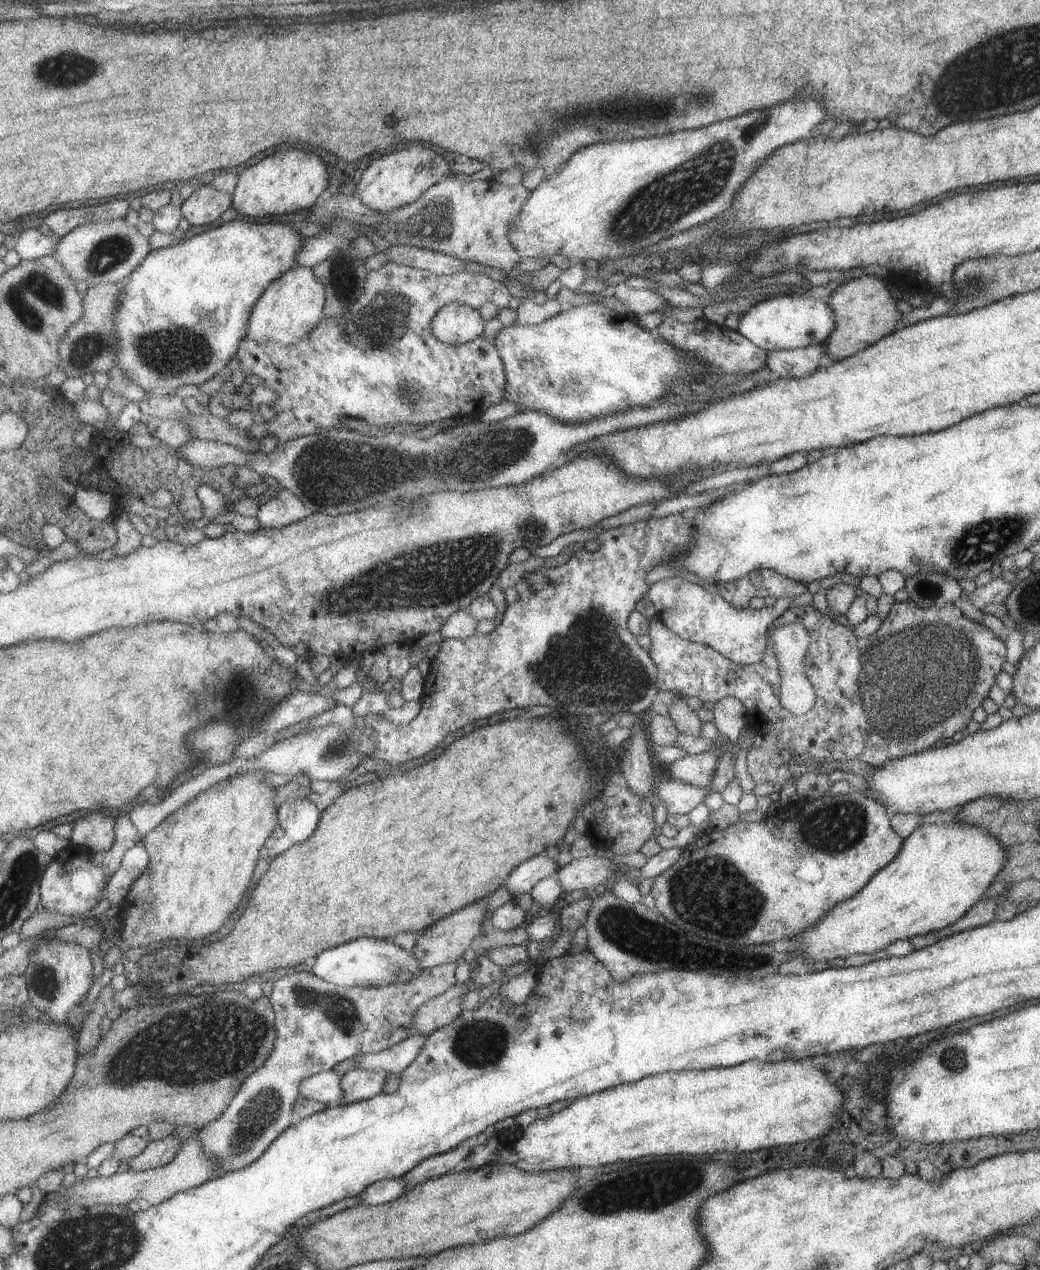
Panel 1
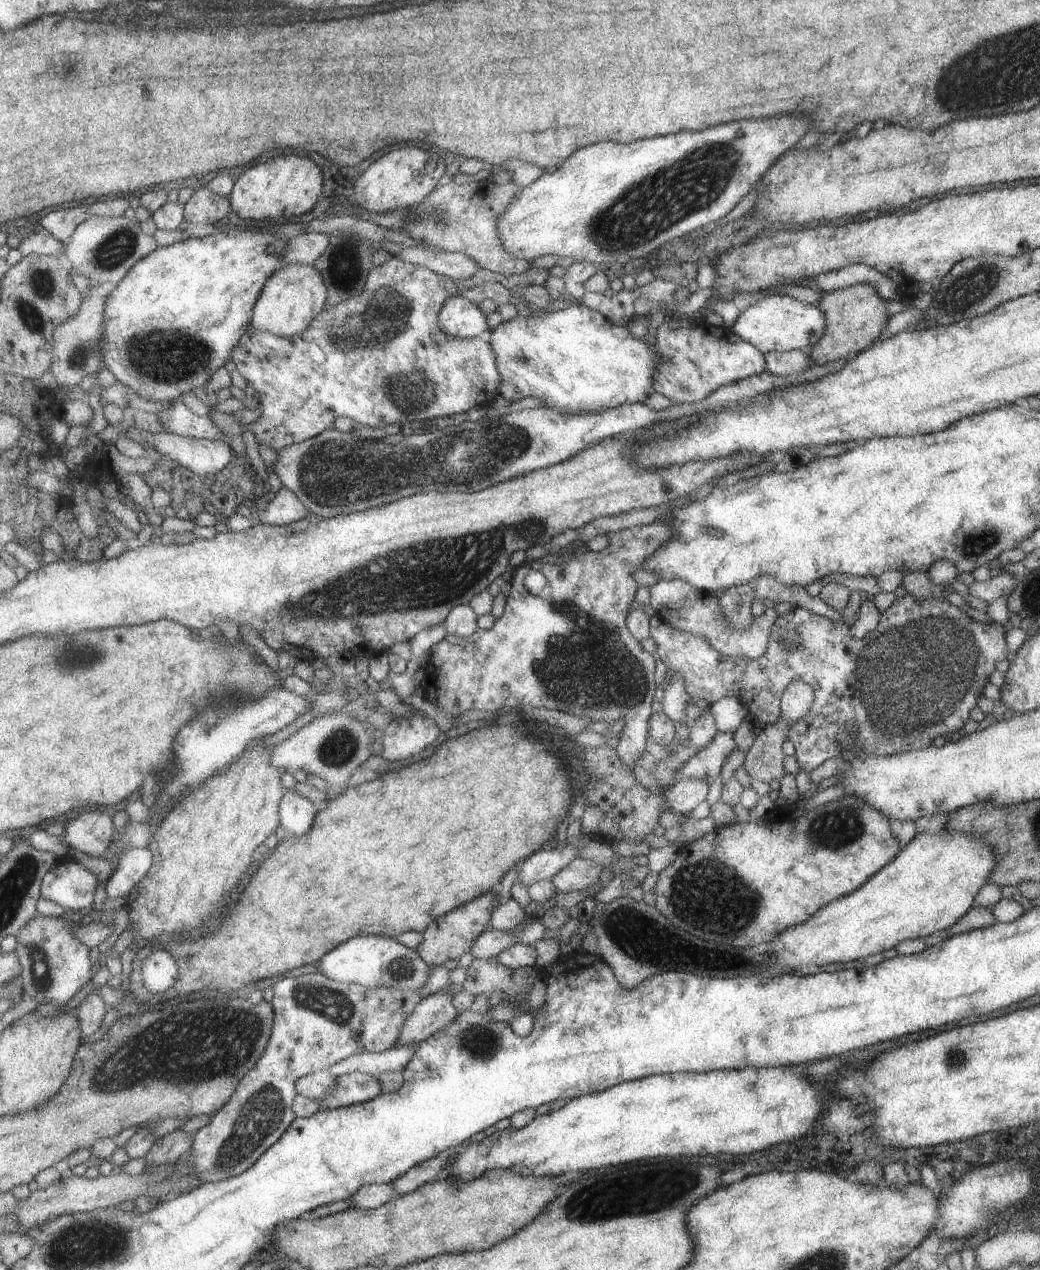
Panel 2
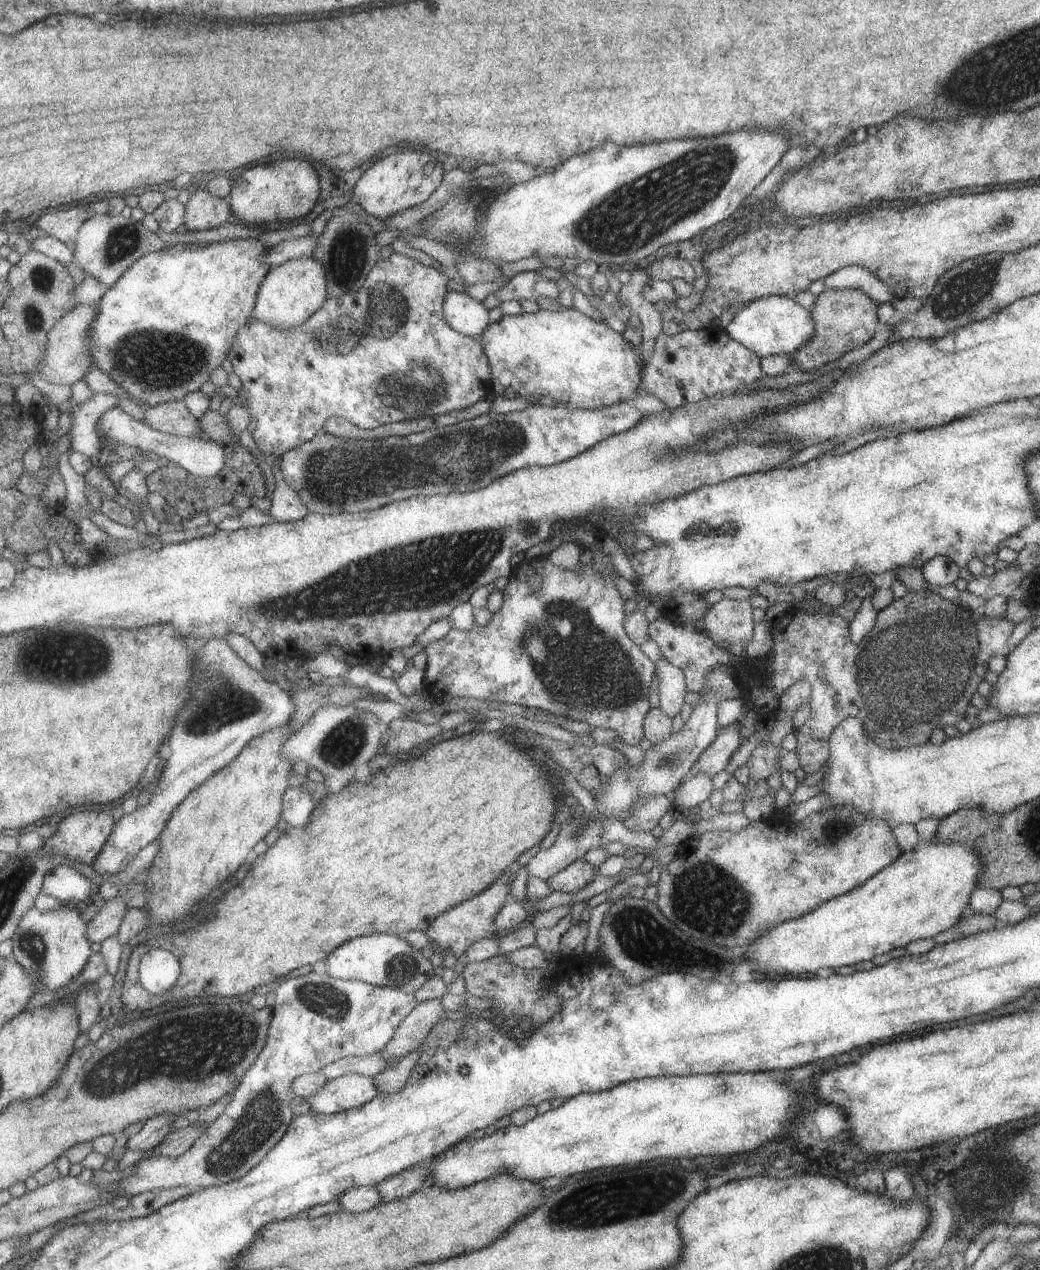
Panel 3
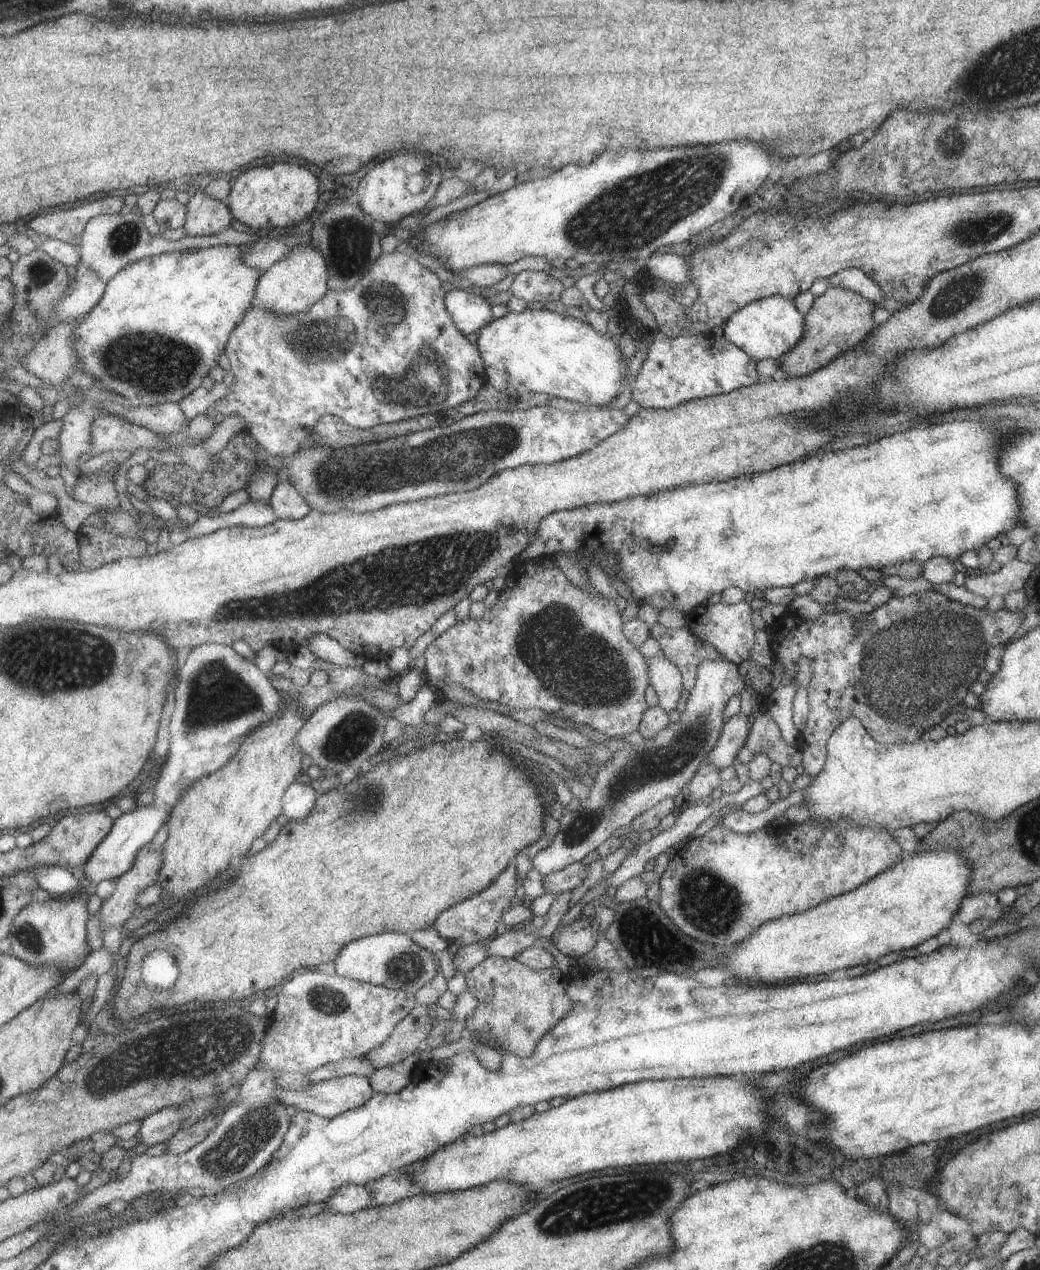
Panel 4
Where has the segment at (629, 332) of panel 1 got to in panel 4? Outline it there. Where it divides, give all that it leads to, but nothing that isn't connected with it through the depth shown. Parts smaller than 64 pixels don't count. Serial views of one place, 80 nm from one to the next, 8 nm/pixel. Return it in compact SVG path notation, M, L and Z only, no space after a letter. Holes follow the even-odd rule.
M528 309L523 312L509 311L501 318L493 319L477 332L476 347L484 364L485 378L496 390L515 399L525 399L535 392L551 397L565 398L594 408L611 402L626 375L621 350L609 336L595 332L587 322L572 319L547 309Z

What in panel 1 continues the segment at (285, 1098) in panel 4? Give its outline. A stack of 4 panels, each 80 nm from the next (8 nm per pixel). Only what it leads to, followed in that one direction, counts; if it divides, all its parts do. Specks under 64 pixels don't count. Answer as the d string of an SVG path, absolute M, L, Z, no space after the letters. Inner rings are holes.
M353 1069L342 1074L340 1076L341 1096L338 1104L351 1104L381 1094L386 1074L384 1070L363 1069Z

